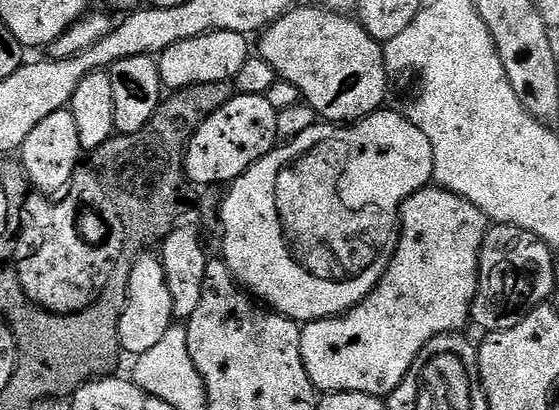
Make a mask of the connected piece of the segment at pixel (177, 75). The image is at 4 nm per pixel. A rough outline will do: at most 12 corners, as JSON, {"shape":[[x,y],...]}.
{"shape":[[207,32],[158,57],[161,85],[235,81],[243,32]]}

